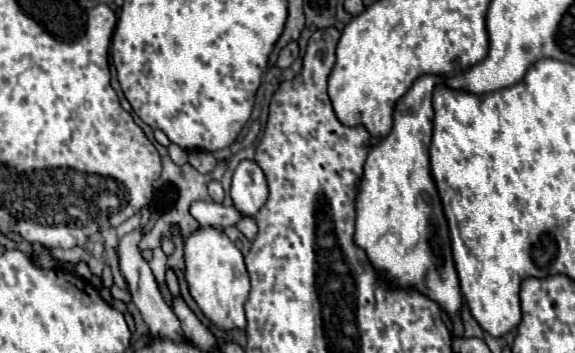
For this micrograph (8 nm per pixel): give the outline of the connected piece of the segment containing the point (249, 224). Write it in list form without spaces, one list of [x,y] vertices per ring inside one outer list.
[[[243,218],[242,220],[238,221],[236,224],[236,228],[248,238],[248,240],[252,240],[254,236],[256,236],[256,222],[254,222],[254,218]]]

